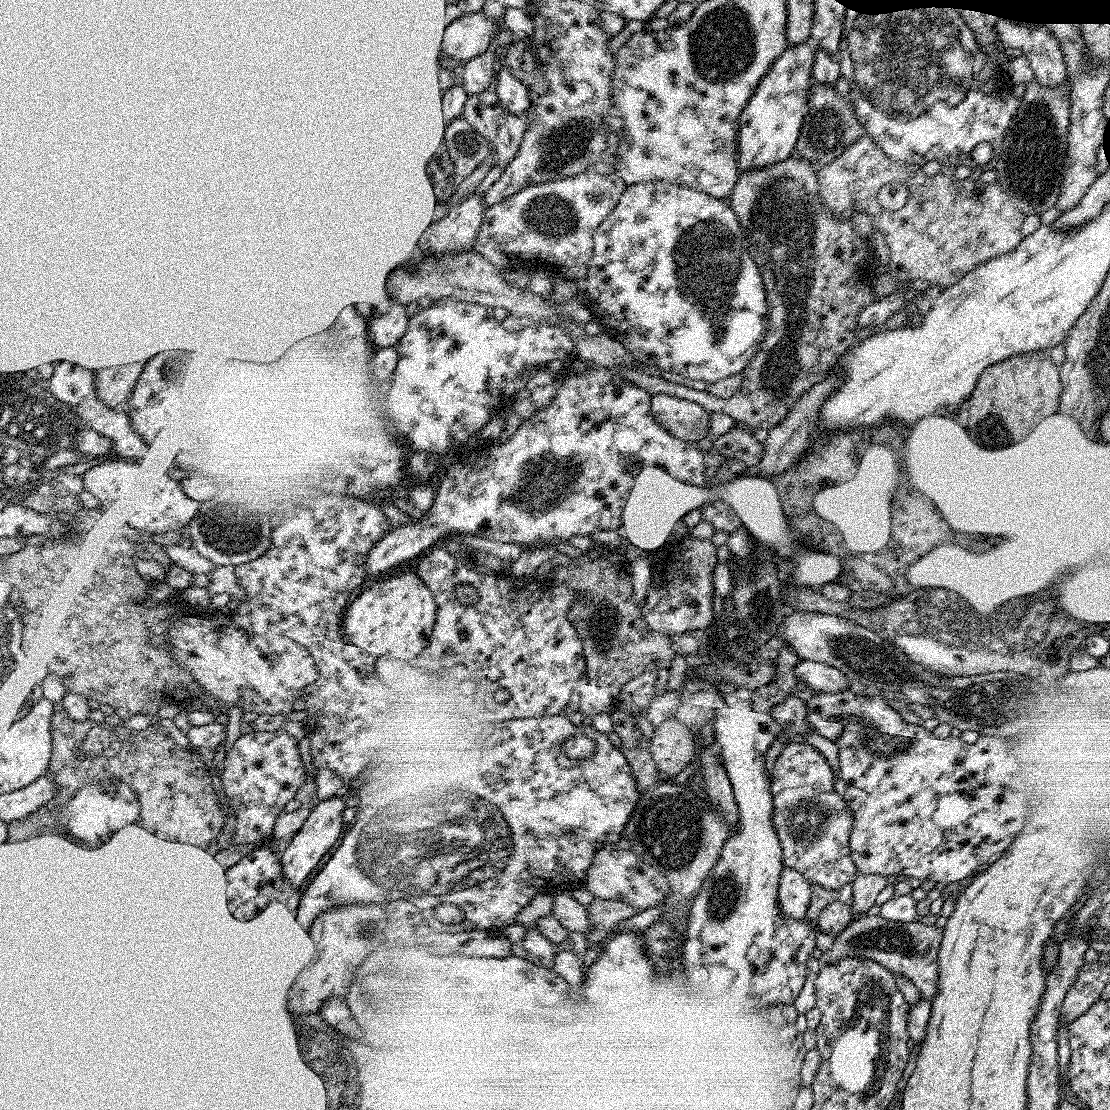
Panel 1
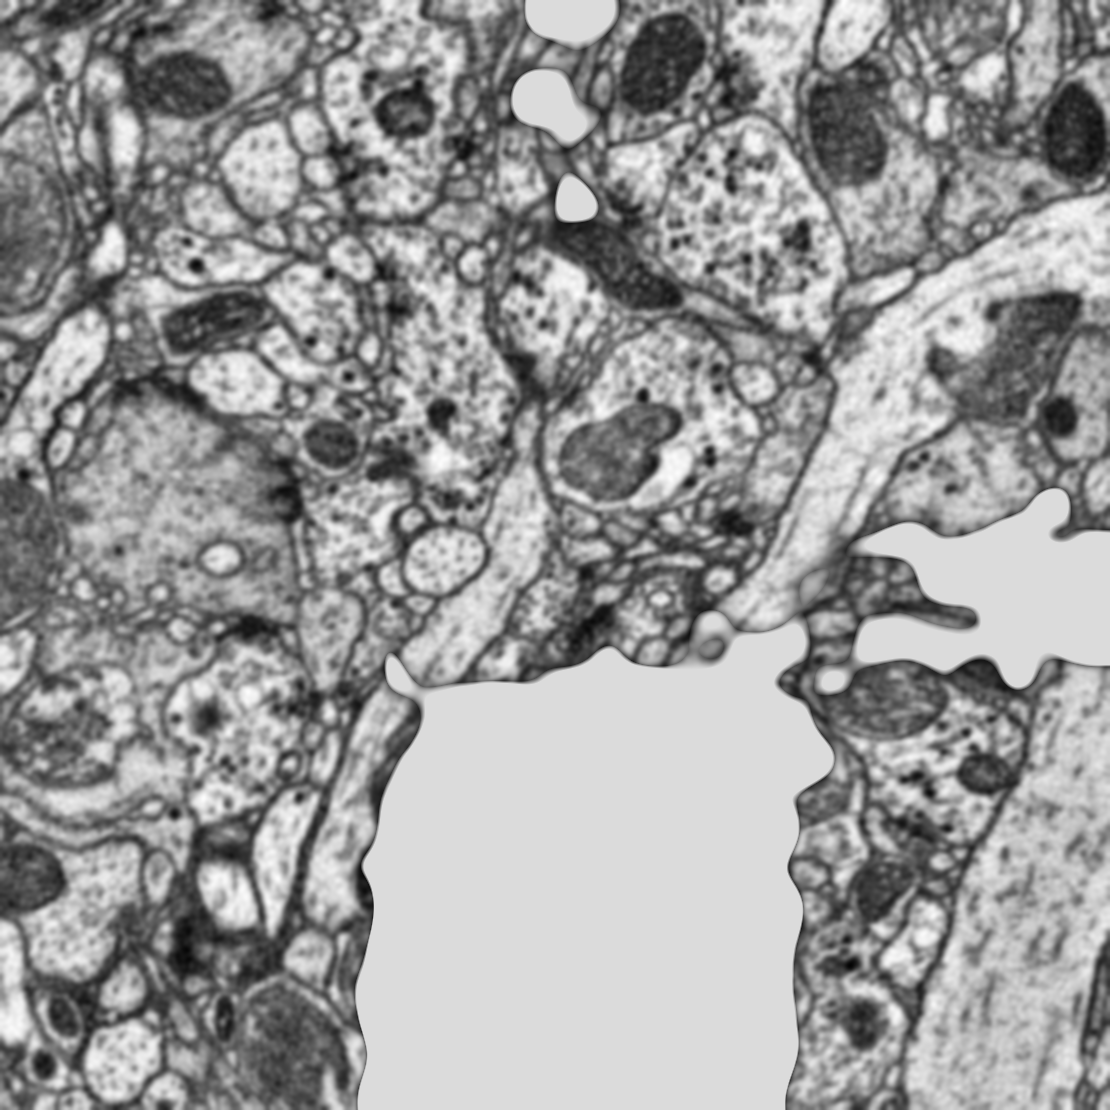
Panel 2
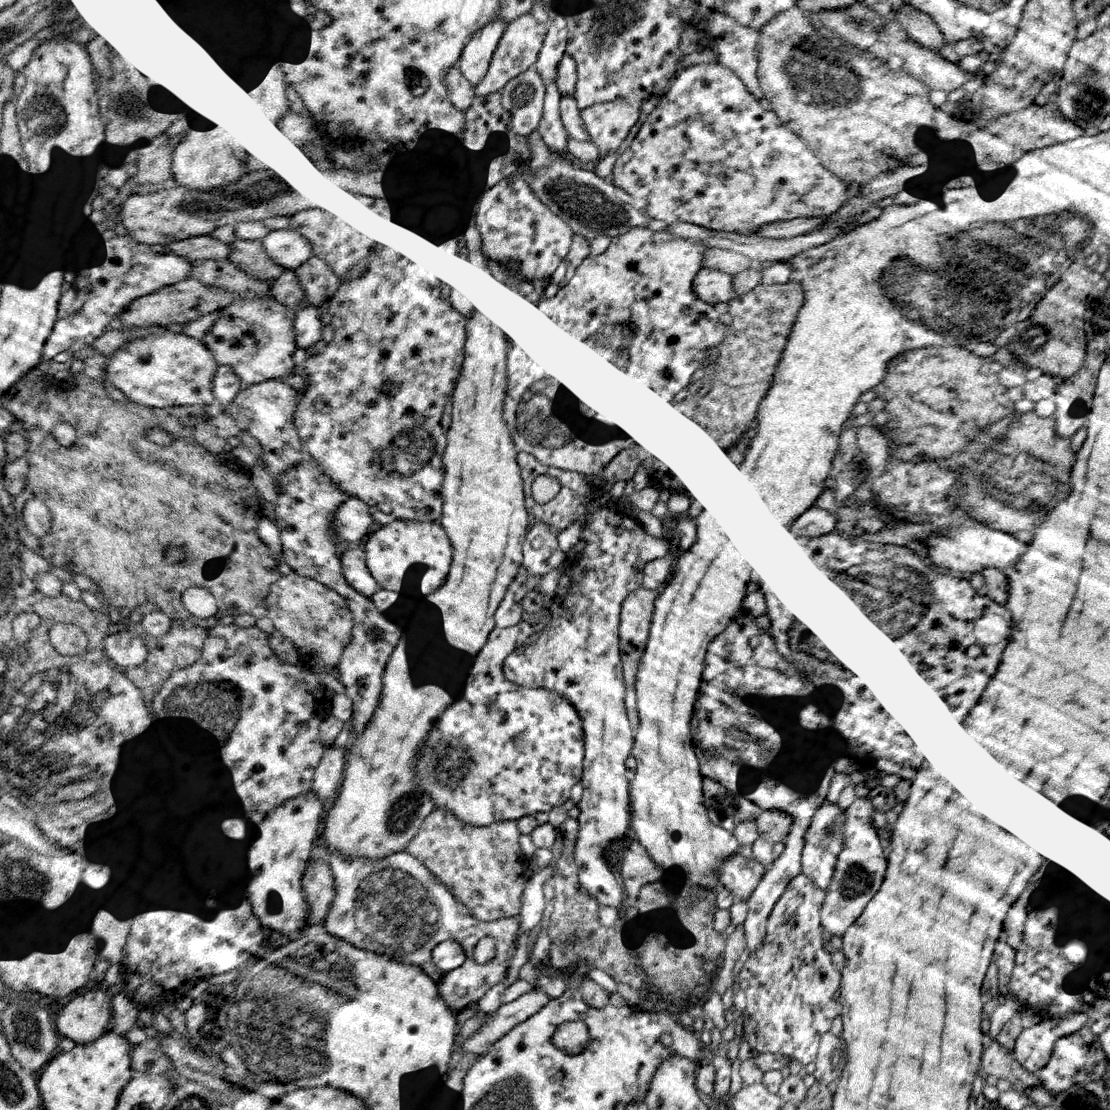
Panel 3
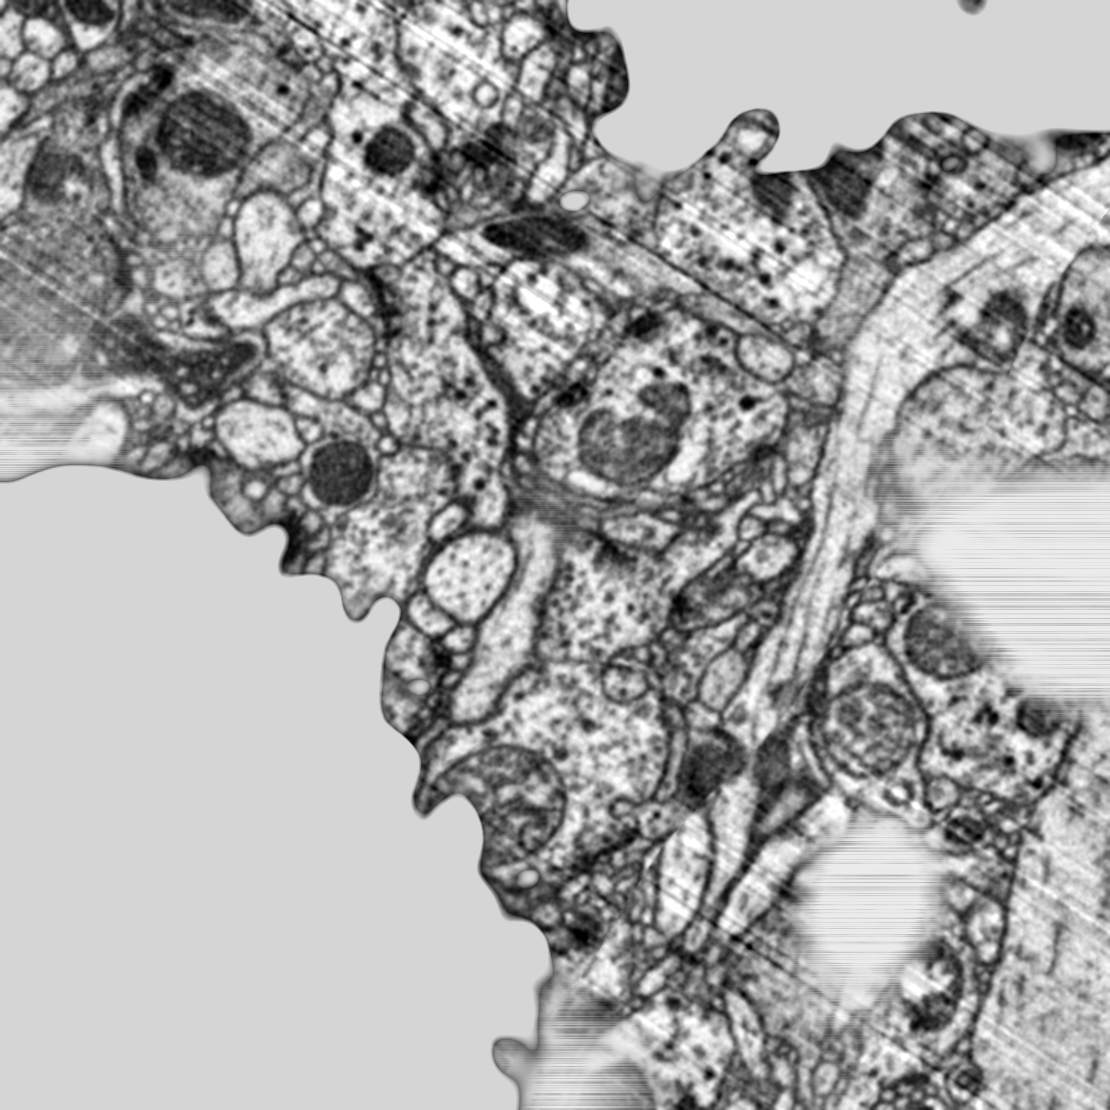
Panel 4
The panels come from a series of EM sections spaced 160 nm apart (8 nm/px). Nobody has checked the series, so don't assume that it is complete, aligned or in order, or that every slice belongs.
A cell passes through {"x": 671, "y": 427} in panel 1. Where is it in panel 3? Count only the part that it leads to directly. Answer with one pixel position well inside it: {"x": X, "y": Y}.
{"x": 714, "y": 286}

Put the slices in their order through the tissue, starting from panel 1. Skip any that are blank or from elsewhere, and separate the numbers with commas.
1, 4, 2, 3

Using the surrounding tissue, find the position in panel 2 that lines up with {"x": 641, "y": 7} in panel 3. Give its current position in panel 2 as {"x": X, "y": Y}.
{"x": 689, "y": 48}

